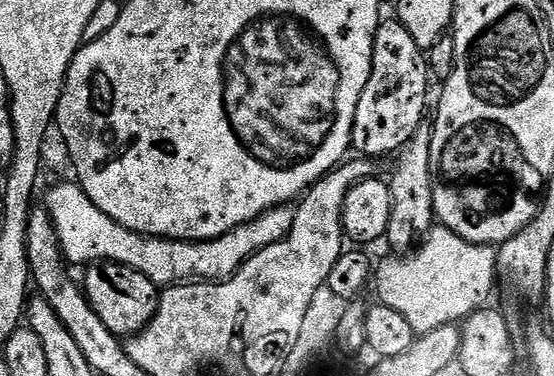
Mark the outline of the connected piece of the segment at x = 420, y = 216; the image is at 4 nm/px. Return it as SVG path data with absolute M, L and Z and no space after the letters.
M424 121L416 129L416 133L412 133L412 137L403 145L402 150L397 152L396 160L398 164L394 167L394 176L389 176L390 192L394 200L392 201L392 213L388 221L388 231L386 234L386 242L395 250L398 255L409 254L417 248L417 245L429 234L436 225L436 216L434 214L434 169L430 165L432 157L432 137L434 136L433 126L429 122Z

